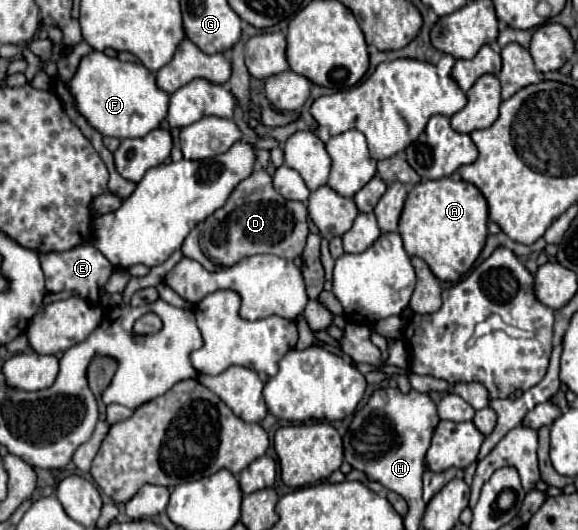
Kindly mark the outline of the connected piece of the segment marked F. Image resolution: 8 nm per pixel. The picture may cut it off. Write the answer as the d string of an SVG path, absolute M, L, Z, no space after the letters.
M91 52L81 58L77 72L65 86L73 96L77 112L101 136L113 136L119 140L141 138L159 128L167 116L169 94L157 88L155 74L143 64L121 62L117 58L109 58L103 52Z

